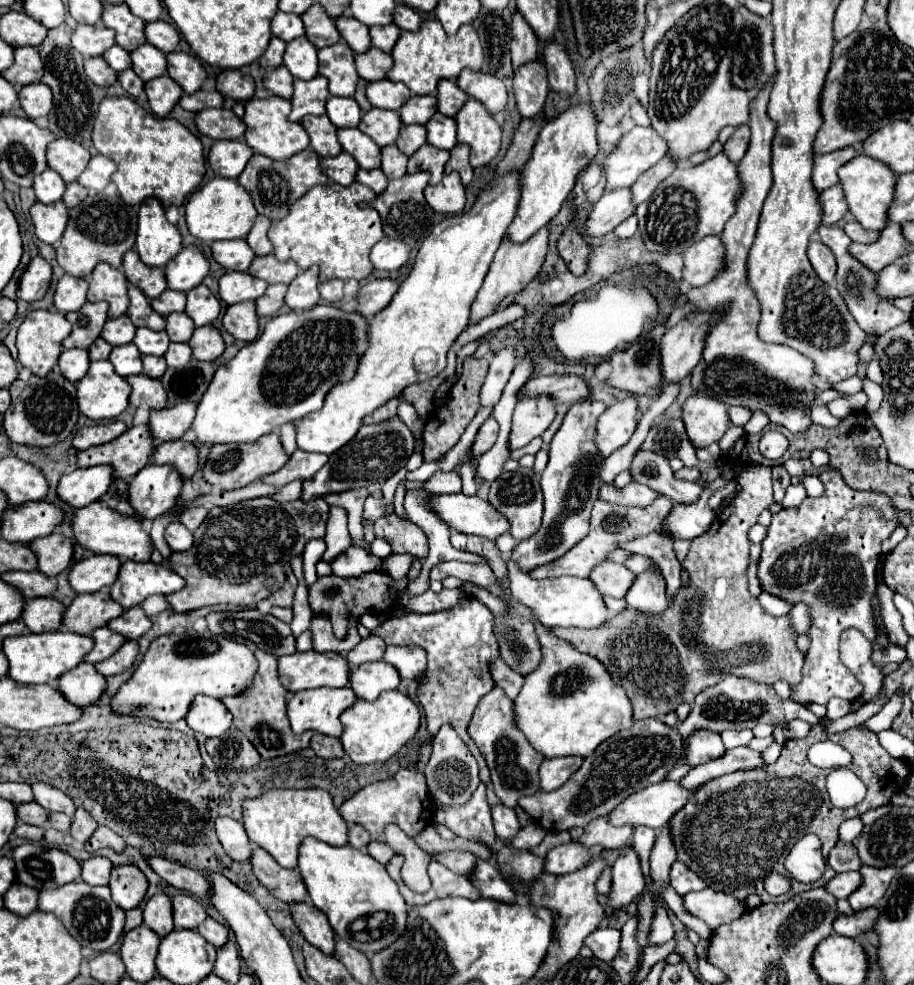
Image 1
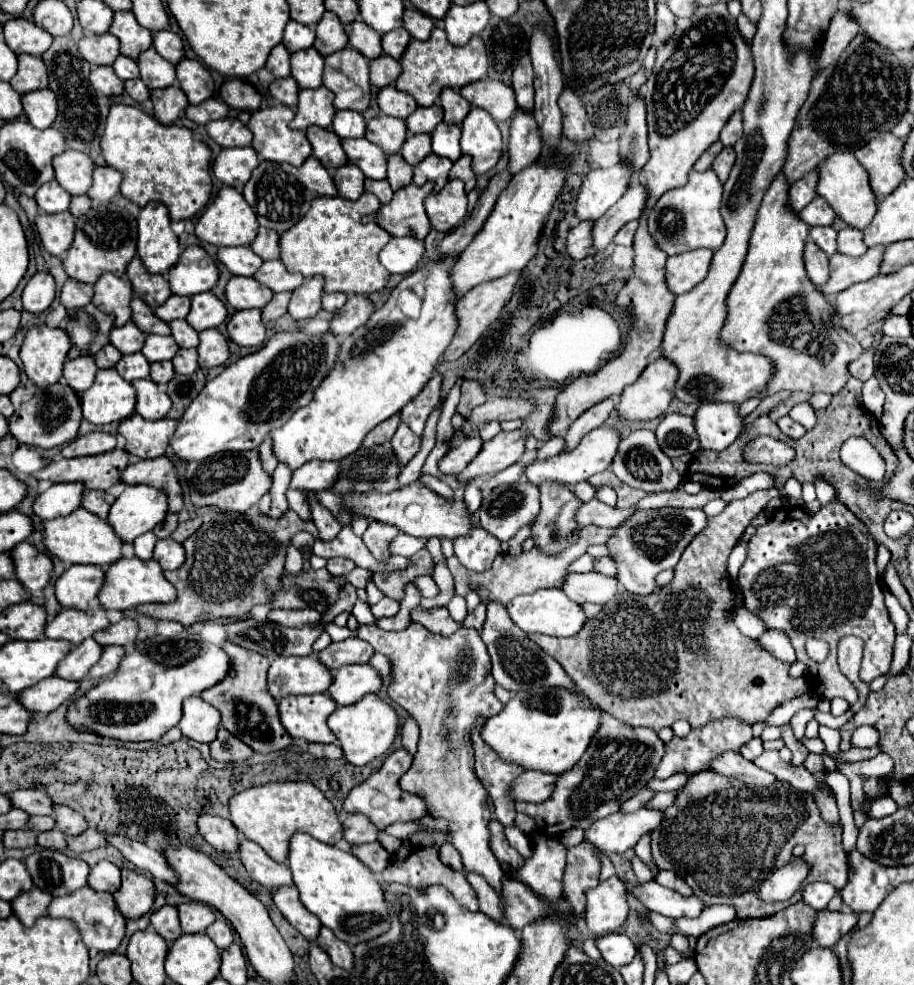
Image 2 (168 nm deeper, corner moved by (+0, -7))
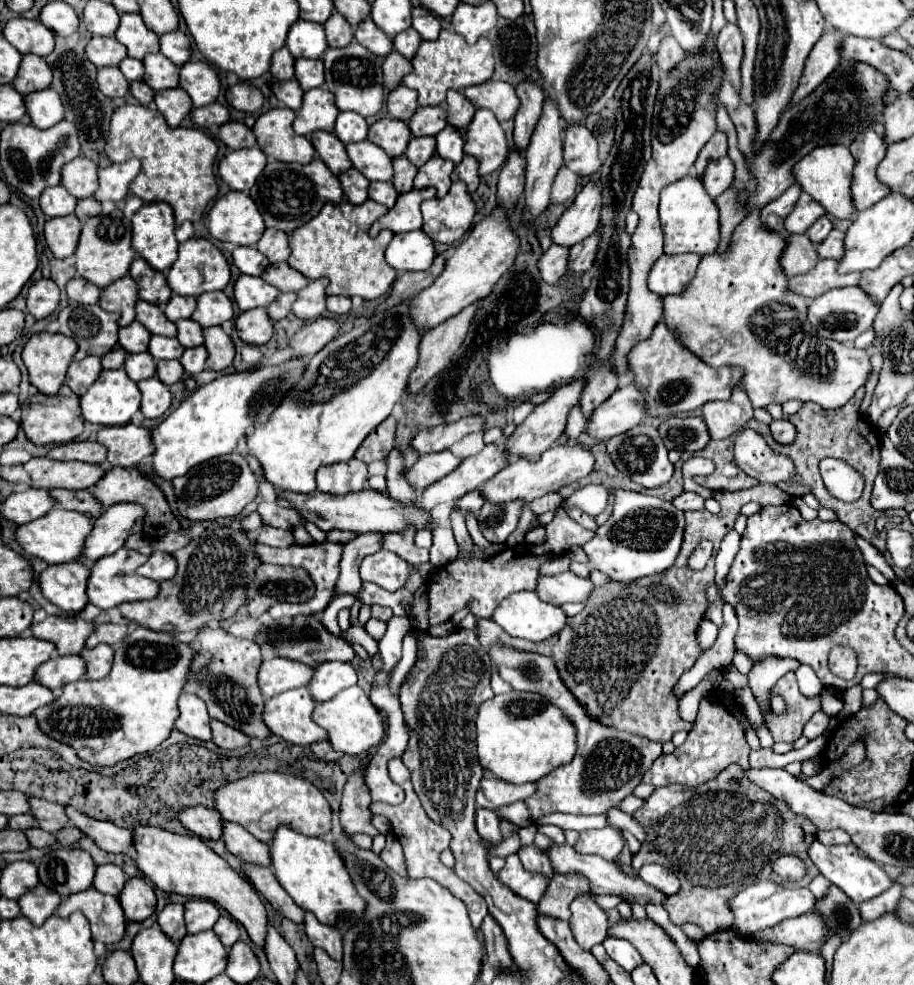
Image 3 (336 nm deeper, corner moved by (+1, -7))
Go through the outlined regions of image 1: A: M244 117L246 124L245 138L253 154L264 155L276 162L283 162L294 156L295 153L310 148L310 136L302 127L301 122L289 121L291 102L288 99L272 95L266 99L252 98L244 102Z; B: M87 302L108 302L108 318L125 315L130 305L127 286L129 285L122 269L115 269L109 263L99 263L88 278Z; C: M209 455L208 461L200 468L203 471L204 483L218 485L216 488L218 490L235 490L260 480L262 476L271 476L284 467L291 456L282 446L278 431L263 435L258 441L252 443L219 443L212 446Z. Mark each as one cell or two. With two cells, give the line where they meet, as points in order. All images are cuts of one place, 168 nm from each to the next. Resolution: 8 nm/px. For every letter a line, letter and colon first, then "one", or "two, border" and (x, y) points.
A: one
B: one
C: one

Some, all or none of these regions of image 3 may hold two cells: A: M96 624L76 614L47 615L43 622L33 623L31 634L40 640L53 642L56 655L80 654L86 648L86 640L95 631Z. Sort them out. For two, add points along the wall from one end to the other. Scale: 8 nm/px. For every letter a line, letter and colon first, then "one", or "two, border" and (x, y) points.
A: one

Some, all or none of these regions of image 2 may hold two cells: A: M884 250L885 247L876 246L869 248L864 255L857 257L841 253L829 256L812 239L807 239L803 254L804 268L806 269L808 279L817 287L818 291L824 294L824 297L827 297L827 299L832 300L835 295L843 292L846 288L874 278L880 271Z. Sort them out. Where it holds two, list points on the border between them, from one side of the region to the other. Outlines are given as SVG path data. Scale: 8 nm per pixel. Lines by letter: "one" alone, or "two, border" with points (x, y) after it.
A: two, border (829, 256), (827, 279), (817, 287)

